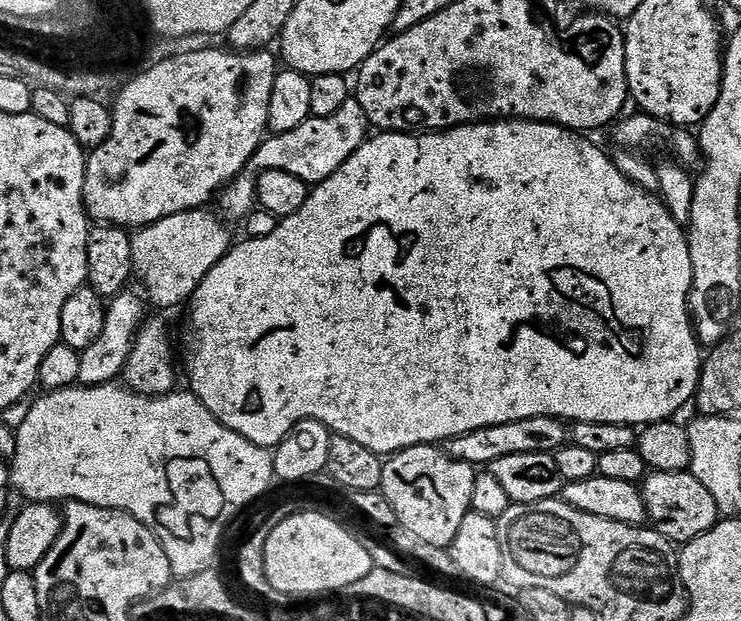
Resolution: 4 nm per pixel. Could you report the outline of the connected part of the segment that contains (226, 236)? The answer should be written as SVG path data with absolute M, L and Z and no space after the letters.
M204 208L170 215L139 229L132 236L131 257L134 258L135 275L144 283L142 292L147 303L156 308L187 305L202 278L218 266L231 245L232 238L227 228Z

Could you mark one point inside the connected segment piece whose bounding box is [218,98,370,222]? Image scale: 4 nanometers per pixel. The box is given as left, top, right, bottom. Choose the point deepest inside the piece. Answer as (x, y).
(313, 151)

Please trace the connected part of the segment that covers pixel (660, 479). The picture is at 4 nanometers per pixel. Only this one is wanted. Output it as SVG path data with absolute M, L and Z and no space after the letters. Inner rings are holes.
M691 471L652 472L645 475L642 491L651 527L677 545L683 546L703 532L709 532L721 519L722 514L710 490L706 490L706 486L702 486L702 482L698 482Z

